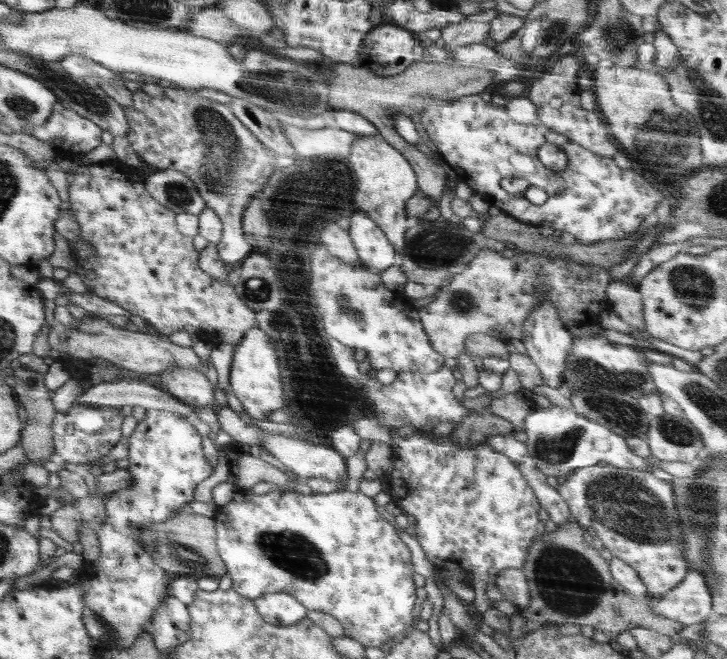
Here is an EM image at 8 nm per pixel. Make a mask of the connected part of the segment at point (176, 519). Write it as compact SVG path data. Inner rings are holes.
M182 508L163 523L152 523L140 527L139 541L154 564L168 572L172 577L189 576L196 579L208 575L221 577L228 572L217 549L217 529L213 517Z

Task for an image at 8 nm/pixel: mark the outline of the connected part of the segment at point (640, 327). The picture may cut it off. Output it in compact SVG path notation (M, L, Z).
M614 281L608 284L606 297L611 309L630 326L632 331L645 334L644 305L642 305L642 296L634 284L630 281Z

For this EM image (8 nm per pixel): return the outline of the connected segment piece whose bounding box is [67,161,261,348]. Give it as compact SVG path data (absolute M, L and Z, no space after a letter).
M118 161L112 165L90 164L76 169L74 181L68 187L68 211L76 219L83 240L94 244L95 255L76 259L75 270L71 272L82 279L88 293L110 300L133 316L148 321L164 339L178 330L189 329L206 343L215 341L237 347L248 329L261 329L256 312L238 298L233 282L224 285L199 267L200 253L194 248L193 237L184 236L177 229L175 212L148 194L145 181L137 169Z

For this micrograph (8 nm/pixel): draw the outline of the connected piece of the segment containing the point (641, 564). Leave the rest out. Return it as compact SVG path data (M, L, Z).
M608 463L579 468L566 478L560 479L557 488L559 495L568 505L571 520L585 528L589 535L594 534L602 541L603 547L614 558L622 560L638 573L638 578L646 586L650 598L666 595L678 586L689 571L688 561L684 561L676 507L672 498L672 486L668 481L658 479L652 471L618 468Z

